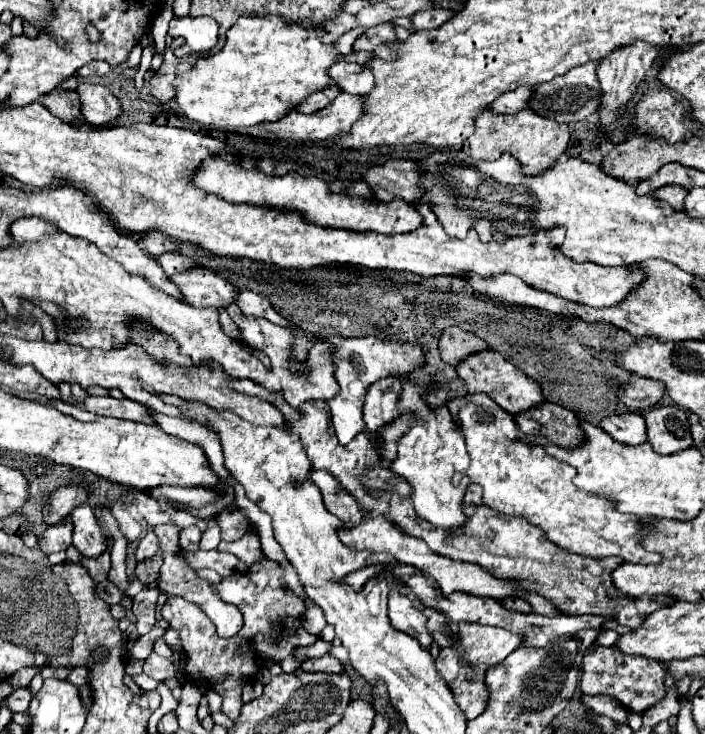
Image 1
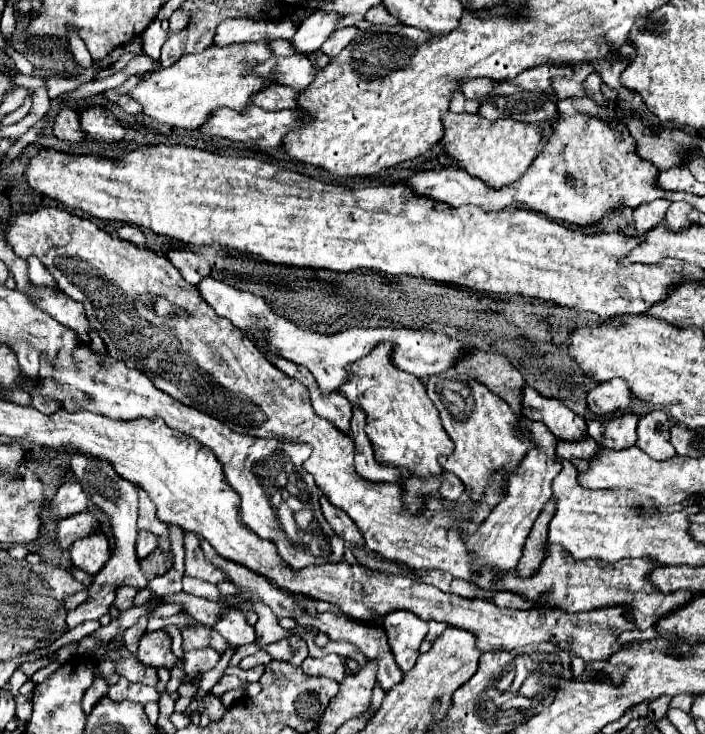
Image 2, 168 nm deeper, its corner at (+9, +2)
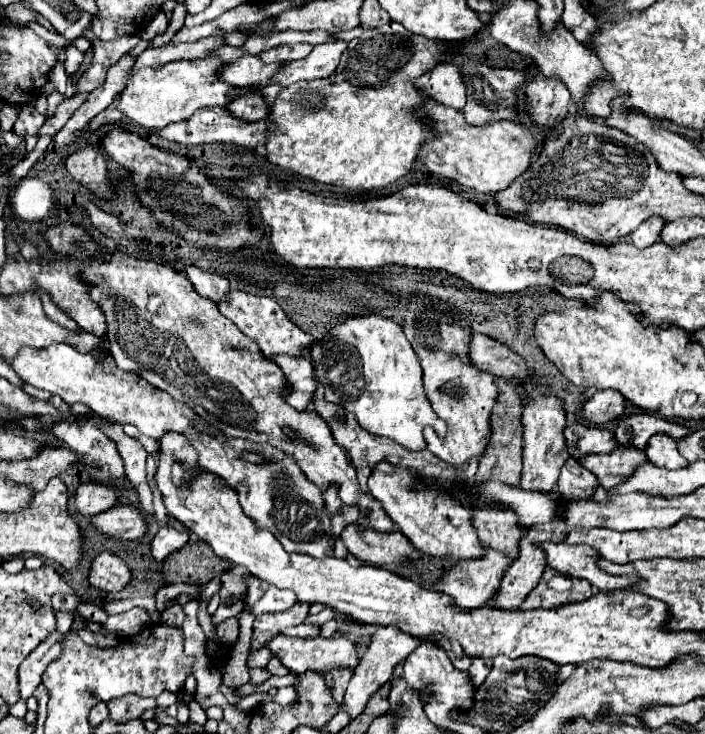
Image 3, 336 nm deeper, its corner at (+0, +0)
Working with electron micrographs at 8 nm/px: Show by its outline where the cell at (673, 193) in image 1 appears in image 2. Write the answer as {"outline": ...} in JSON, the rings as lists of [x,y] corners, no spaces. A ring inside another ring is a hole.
{"outline":[[[653,200],[649,204],[643,204],[641,208],[635,208],[633,210],[633,226],[635,226],[635,230],[641,234],[641,232],[649,232],[655,226],[659,226],[665,212],[667,212],[667,208],[669,208],[667,200]]]}

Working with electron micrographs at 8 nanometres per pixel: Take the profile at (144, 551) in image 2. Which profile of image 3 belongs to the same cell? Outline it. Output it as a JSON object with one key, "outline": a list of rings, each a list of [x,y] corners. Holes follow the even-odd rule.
{"outline":[[[160,528],[152,540],[152,558],[156,562],[162,562],[174,550],[182,548],[186,542],[188,542],[188,532],[178,532],[174,528]]]}

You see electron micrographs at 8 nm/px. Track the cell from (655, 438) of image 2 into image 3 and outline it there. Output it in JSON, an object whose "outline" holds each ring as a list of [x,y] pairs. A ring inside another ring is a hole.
{"outline":[[[654,434],[646,446],[646,456],[650,458],[652,464],[668,470],[678,470],[684,468],[688,462],[678,454],[676,450],[676,440],[666,436],[666,434]]]}

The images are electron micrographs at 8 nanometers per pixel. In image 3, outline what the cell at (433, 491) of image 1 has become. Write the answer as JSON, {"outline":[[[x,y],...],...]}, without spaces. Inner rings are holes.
{"outline":[[[366,314],[366,316],[354,316],[346,322],[334,326],[330,330],[328,340],[316,340],[310,352],[310,360],[316,372],[316,380],[326,386],[326,400],[344,406],[346,410],[356,414],[358,424],[368,430],[370,434],[378,434],[384,438],[390,438],[404,446],[410,452],[426,450],[426,438],[424,428],[432,426],[440,438],[446,436],[446,422],[438,418],[438,414],[432,410],[424,386],[422,386],[422,368],[418,362],[418,356],[414,354],[410,342],[402,334],[402,328],[392,322],[390,318],[382,318],[378,314]]]}

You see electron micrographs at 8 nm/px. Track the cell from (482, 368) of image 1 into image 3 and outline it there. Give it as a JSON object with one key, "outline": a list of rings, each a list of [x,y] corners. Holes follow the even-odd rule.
{"outline":[[[576,422],[572,426],[566,426],[564,436],[566,436],[568,452],[574,458],[580,458],[586,454],[606,454],[616,448],[614,434],[612,430],[606,430],[606,428],[596,428],[596,426],[586,426]]]}

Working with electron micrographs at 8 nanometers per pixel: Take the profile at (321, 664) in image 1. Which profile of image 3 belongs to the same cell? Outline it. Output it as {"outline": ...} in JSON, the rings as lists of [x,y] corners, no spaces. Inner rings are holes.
{"outline":[[[330,670],[330,674],[326,674],[326,682],[334,690],[332,696],[338,704],[344,702],[344,692],[350,682],[350,674],[352,674],[352,670]]]}

